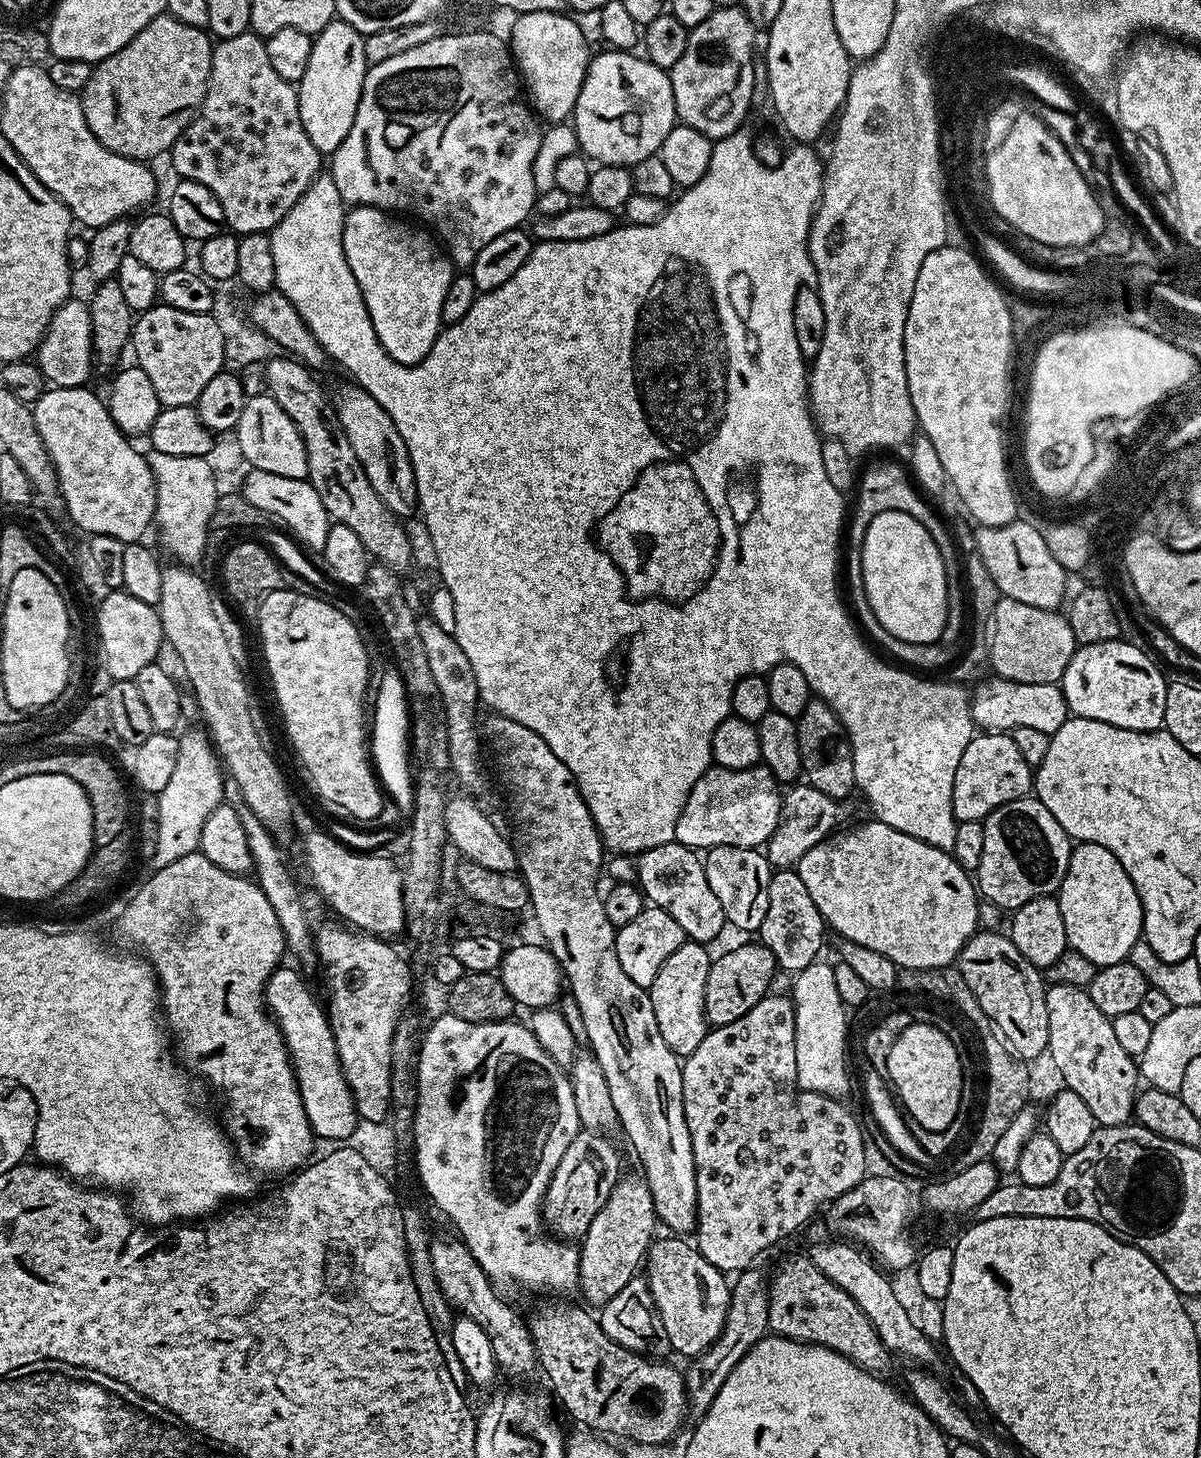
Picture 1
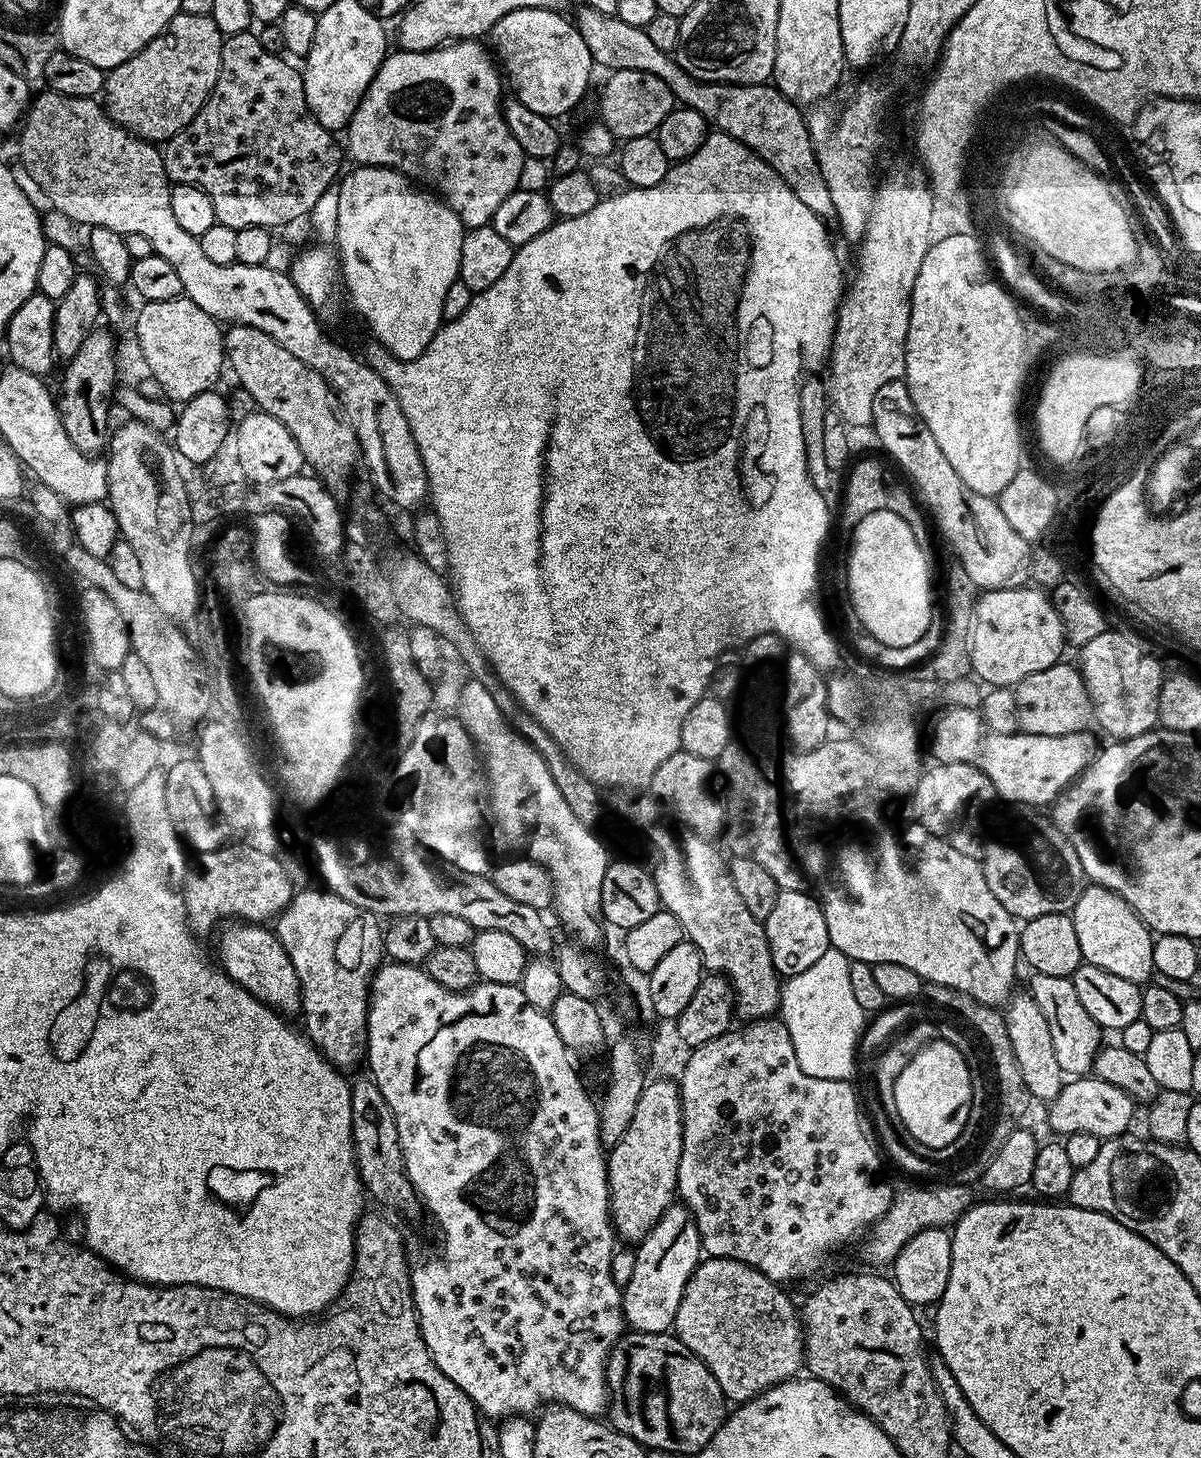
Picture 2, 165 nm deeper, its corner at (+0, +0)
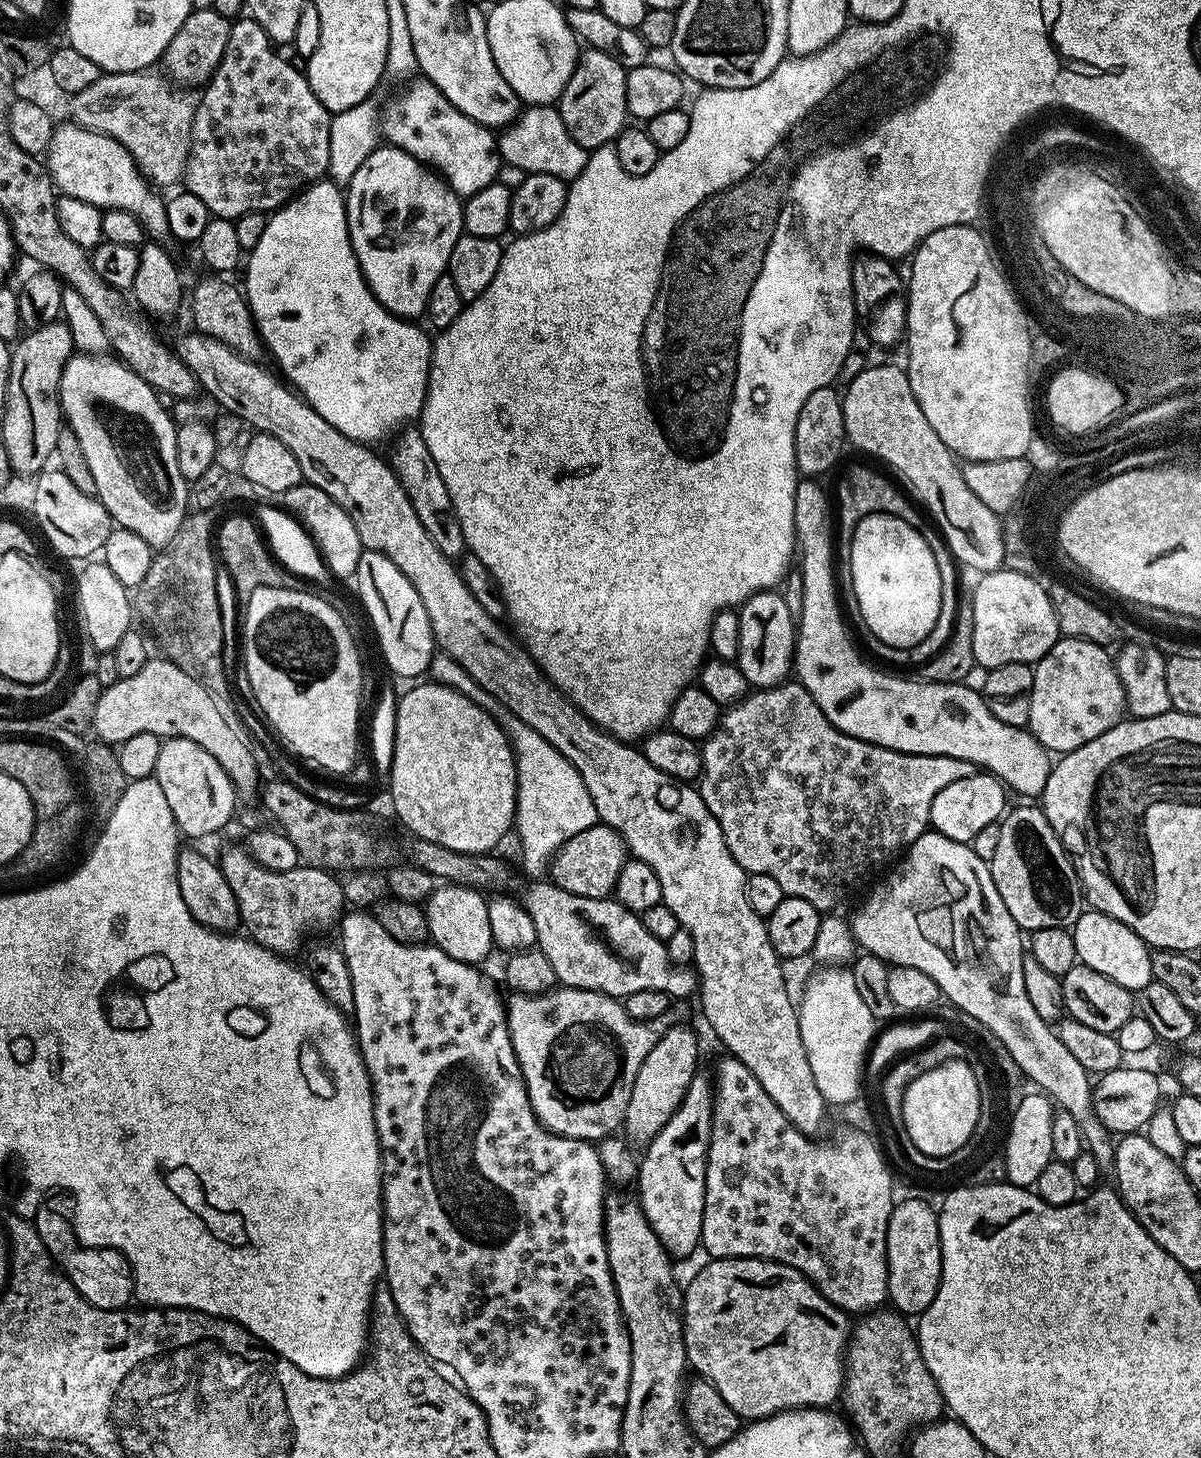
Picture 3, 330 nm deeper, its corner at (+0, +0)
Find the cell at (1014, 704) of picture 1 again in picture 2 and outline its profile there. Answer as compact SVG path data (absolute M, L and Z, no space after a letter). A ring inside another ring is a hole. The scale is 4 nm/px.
M1061 662L1042 670L1038 674L1030 674L1015 685L1016 701L1020 707L1023 731L1030 734L1074 734L1085 731L1094 720L1092 698L1086 688L1079 667L1072 668L1067 662Z

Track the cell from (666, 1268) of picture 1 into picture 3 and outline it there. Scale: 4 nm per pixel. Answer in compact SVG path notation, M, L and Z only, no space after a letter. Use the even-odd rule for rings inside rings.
M726 1256L712 1258L709 1264L689 1282L684 1294L684 1345L691 1371L697 1377L708 1380L722 1394L726 1406L739 1414L741 1421L765 1420L779 1412L791 1412L793 1408L828 1408L841 1399L844 1390L844 1361L850 1335L849 1313L836 1307L816 1289L811 1280L807 1280L798 1270L776 1260L756 1260L753 1256Z

